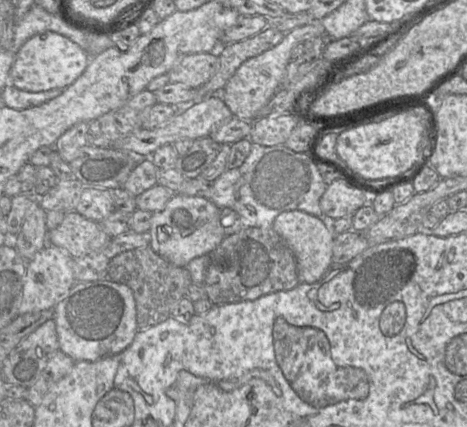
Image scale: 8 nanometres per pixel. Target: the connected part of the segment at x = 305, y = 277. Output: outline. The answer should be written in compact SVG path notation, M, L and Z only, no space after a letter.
M300 210L285 211L275 218L272 229L294 254L300 283L317 282L332 265L334 234L318 217Z

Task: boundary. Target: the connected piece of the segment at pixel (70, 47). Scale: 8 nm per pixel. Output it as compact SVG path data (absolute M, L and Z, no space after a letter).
M47 31L31 37L16 52L9 72L9 82L28 92L65 89L84 72L89 61L88 53L78 44L61 34Z

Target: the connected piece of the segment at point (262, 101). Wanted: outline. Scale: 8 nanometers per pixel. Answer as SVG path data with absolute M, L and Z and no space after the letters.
M319 20L299 26L287 33L283 40L273 48L243 62L221 90L221 97L231 113L241 120L255 121L259 111L270 101L282 82L286 67L290 62L292 49L309 38L325 33Z

